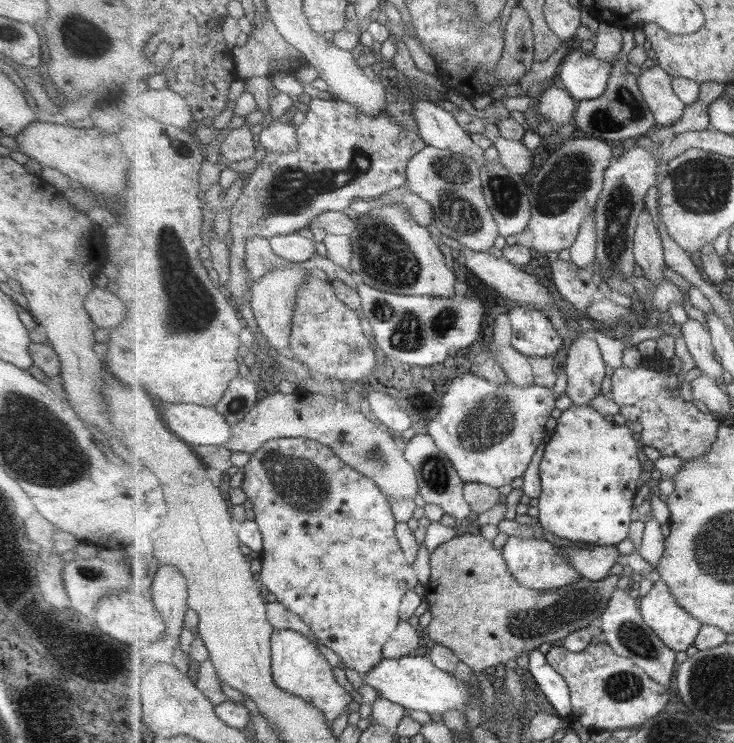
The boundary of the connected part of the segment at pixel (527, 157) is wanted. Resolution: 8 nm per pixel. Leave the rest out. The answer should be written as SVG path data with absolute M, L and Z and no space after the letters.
M499 135L493 145L499 152L498 162L509 168L511 172L527 174L533 168L534 152L527 148L522 140L510 140Z

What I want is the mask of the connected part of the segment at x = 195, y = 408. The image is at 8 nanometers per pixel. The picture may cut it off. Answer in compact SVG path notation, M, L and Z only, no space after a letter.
M181 403L160 404L161 414L173 433L192 445L226 445L233 436L232 427L215 407Z

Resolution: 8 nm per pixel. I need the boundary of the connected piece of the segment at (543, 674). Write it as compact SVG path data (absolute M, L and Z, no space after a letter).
M538 649L529 654L529 671L540 690L559 716L569 719L573 712L567 681L549 664L546 654Z

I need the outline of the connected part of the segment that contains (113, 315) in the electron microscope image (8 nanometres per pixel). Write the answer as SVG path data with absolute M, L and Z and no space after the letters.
M97 283L91 292L85 295L83 306L95 328L111 329L117 326L126 314L123 301L119 300L113 288L102 283Z

